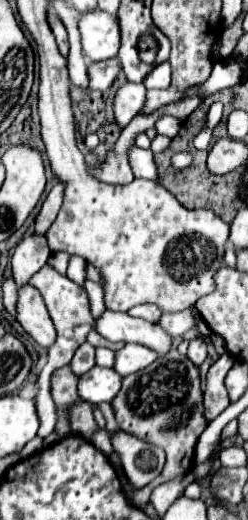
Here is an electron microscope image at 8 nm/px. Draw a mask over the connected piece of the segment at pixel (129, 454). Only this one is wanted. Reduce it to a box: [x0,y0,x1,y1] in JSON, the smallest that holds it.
[111,432,165,490]

